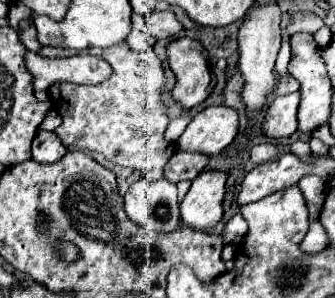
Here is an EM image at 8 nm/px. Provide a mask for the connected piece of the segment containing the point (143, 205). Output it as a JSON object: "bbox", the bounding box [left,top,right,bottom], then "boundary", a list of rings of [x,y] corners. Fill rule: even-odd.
{"bbox":[123,178,179,232],"boundary":[[[141,178],[129,186],[123,200],[127,216],[143,228],[169,232],[179,226],[177,186],[167,178]]]}

